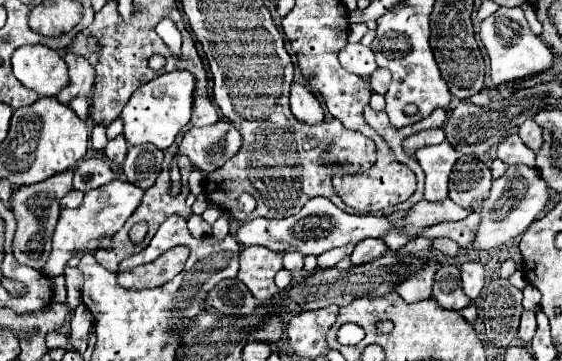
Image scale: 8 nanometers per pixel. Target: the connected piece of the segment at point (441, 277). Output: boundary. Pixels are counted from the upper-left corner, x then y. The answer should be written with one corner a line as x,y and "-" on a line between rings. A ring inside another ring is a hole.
453,264
439,265
433,283
433,299
445,307
459,311
471,303
471,299
463,293
459,267

